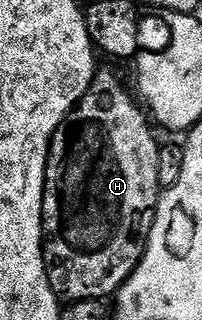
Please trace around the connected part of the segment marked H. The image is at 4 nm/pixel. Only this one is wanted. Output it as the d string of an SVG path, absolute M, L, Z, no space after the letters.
M98 71L87 94L53 135L53 145L49 147L43 202L45 269L51 290L55 290L57 297L65 302L116 297L118 290L139 266L153 229L157 202L163 191L159 182L162 145L157 144L154 125L146 109L130 92L115 73Z

